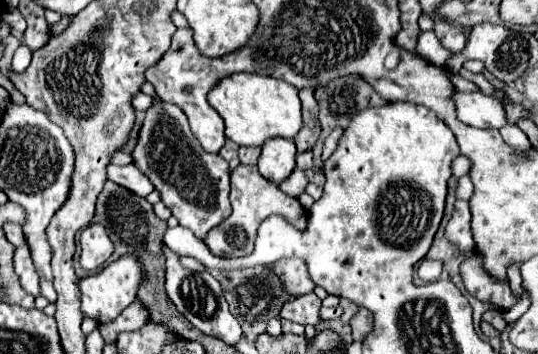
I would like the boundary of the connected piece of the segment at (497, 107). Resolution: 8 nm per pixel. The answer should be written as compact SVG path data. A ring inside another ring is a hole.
M461 93L455 95L457 103L457 117L473 127L479 129L501 129L507 125L505 111L495 97L487 97L483 93Z

